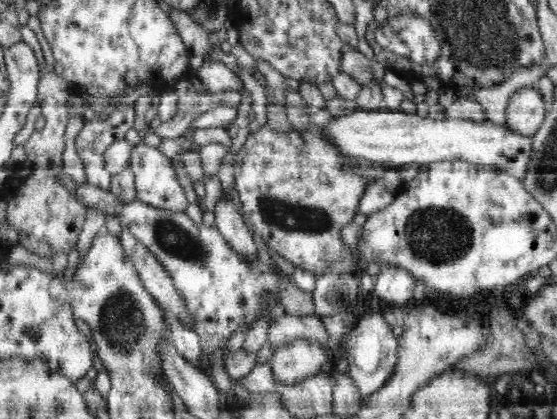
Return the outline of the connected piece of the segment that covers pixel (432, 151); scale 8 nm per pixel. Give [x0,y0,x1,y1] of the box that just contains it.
[325,107,533,179]

